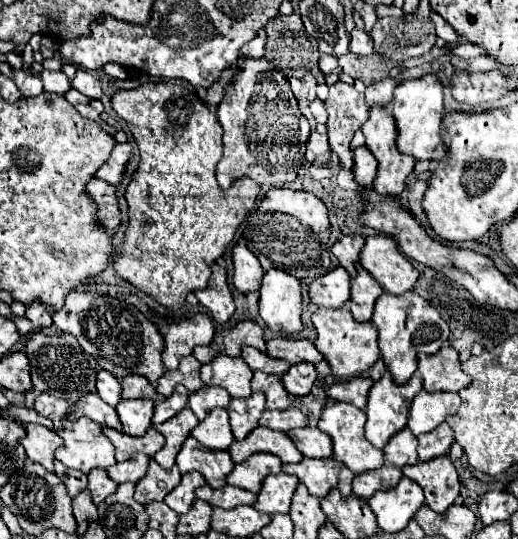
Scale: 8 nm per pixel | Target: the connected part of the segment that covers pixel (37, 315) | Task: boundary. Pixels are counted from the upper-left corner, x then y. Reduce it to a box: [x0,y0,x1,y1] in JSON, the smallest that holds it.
[25,305,51,329]

